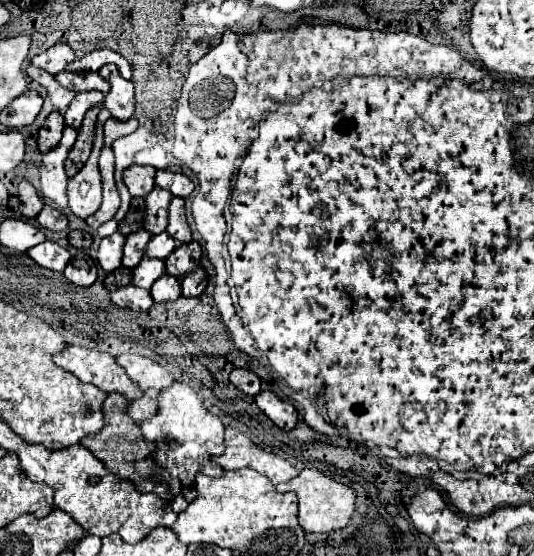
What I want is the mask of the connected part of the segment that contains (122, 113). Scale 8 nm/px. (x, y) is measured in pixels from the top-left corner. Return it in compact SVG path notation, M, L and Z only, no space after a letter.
M114 64L104 66L98 72L106 82L110 82L110 92L106 94L102 106L120 122L126 122L134 114L134 88L130 80L124 80Z

